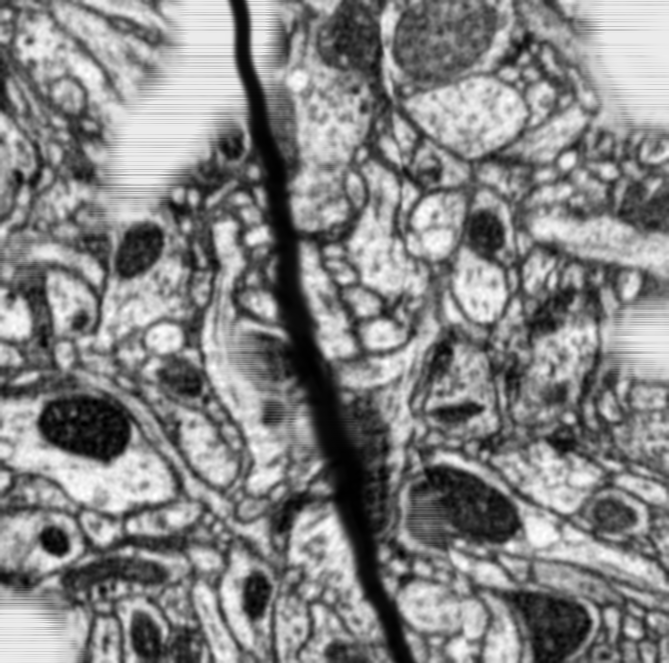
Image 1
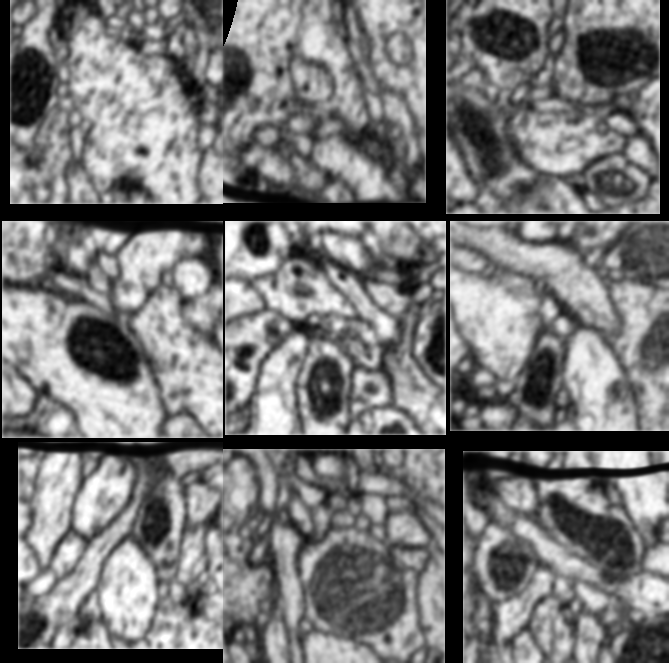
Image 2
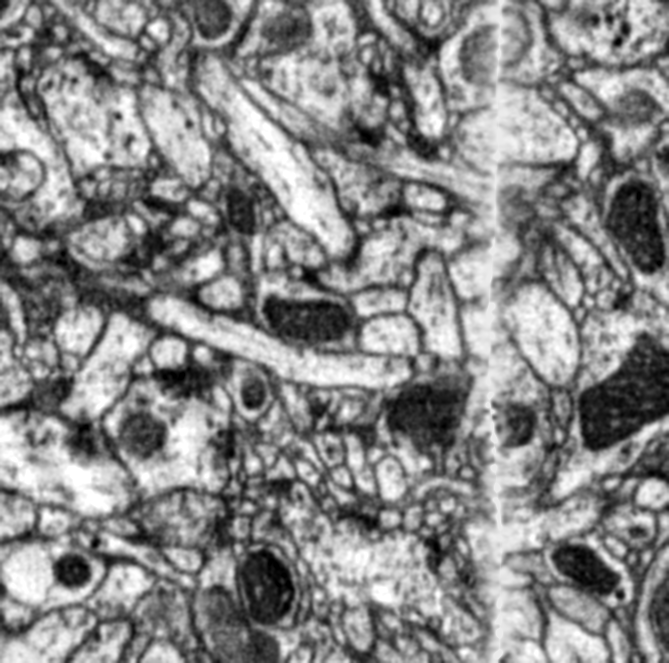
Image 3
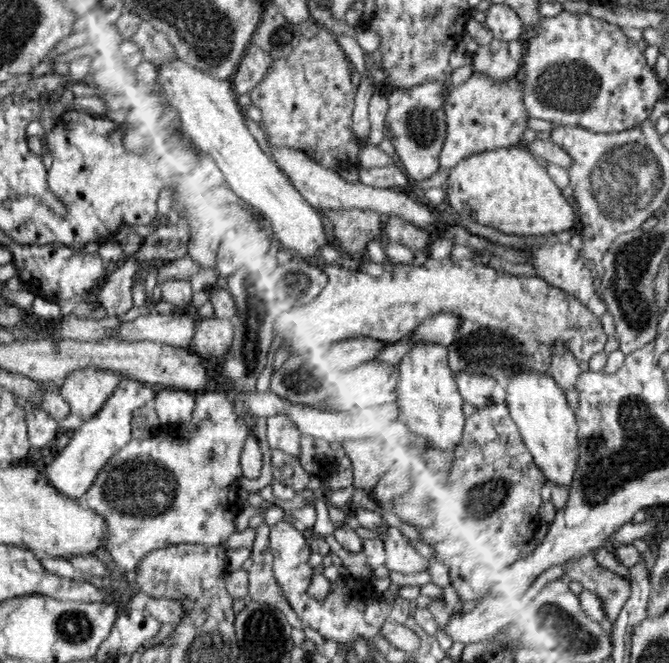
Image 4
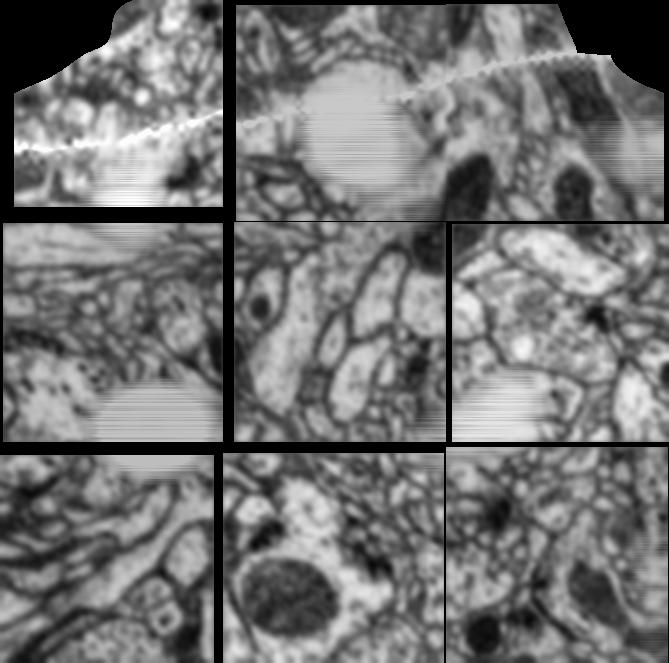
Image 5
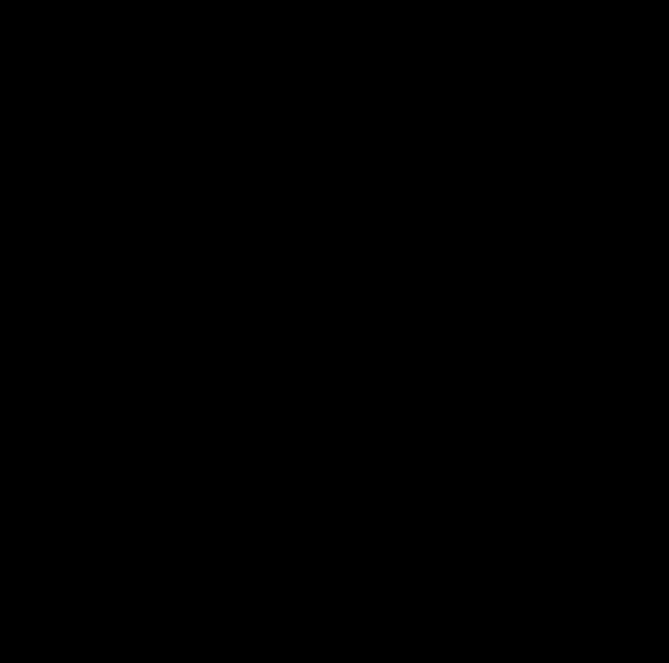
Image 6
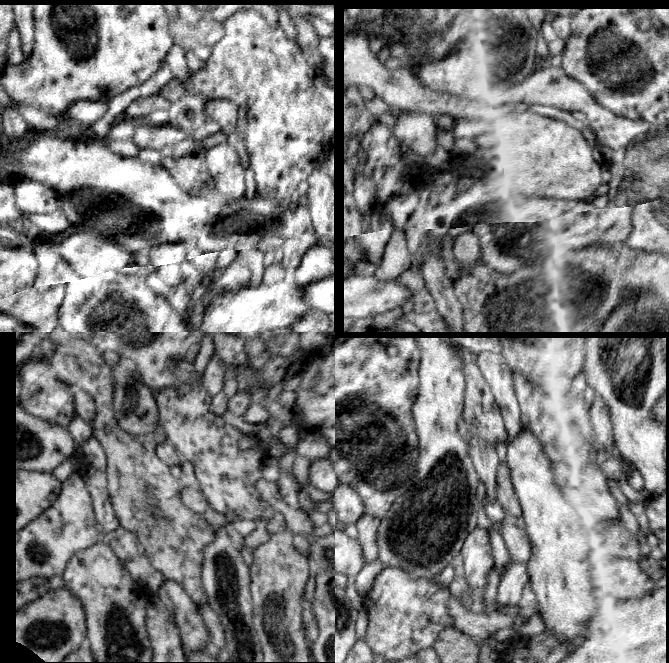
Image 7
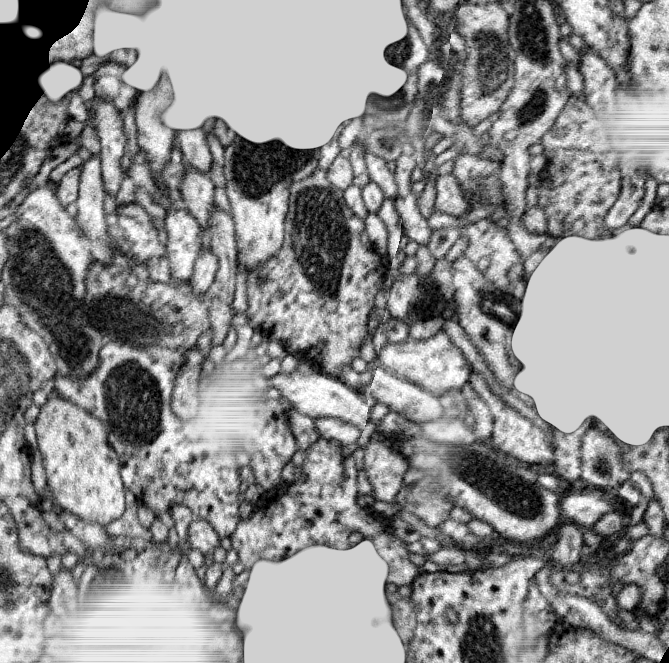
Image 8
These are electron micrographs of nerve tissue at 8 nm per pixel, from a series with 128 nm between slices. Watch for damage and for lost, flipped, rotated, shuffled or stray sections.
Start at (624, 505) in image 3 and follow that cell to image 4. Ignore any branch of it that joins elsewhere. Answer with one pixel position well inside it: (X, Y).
(614, 590)

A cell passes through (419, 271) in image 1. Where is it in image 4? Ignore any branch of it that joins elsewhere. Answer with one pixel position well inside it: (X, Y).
(478, 391)

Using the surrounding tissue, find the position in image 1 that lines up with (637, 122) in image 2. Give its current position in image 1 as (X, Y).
(594, 447)

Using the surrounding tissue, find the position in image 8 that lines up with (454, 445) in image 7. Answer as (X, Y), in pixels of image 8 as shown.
(247, 213)

